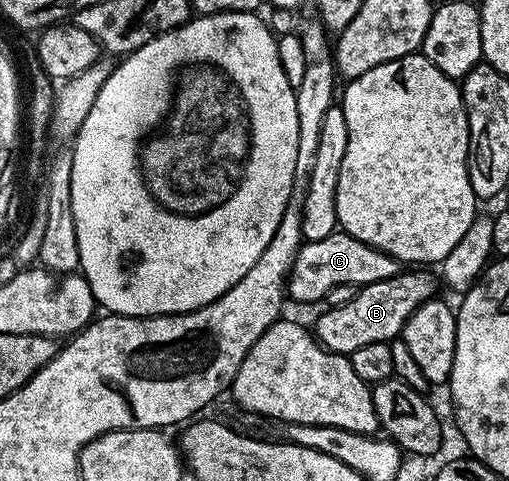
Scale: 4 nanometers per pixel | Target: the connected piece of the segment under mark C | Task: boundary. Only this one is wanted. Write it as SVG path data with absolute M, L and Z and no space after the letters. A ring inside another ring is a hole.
M337 232L326 236L326 240L314 240L301 245L288 274L286 294L294 301L319 302L324 300L336 285L352 285L357 288L369 286L378 280L390 280L401 273L401 270L401 263L386 252L370 244L362 244L362 240L354 240L354 236Z

